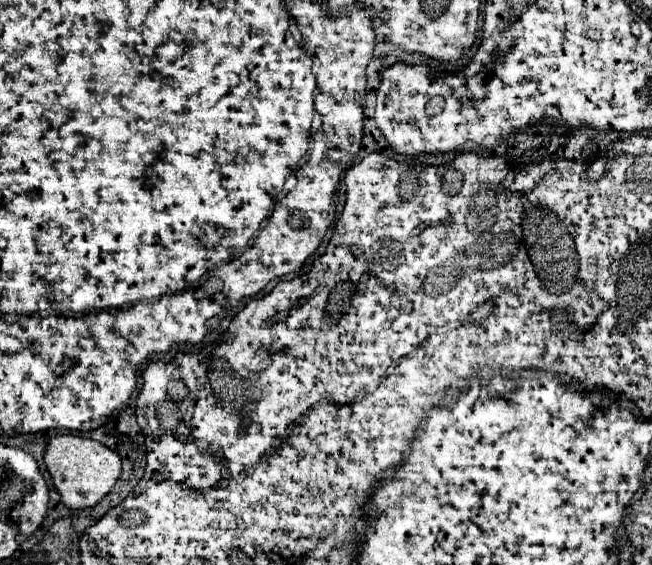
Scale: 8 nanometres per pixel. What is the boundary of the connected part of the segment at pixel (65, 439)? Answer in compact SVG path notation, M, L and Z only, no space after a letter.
M52 435L46 451L44 463L52 475L54 487L68 509L94 507L118 481L122 471L122 461L116 451L108 449L100 441L78 437L78 435Z

